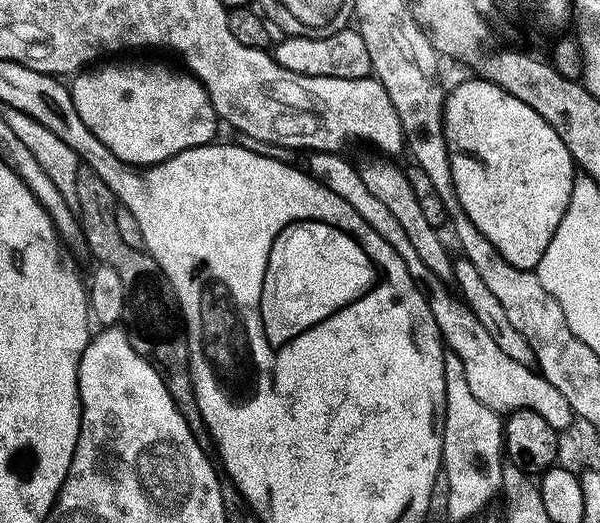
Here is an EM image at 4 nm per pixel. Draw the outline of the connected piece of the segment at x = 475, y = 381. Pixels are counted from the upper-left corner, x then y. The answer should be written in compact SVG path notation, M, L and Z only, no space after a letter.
M391 221L387 226L379 229L381 239L389 243L401 255L401 259L409 267L409 275L419 284L420 289L427 295L427 302L433 311L433 319L437 319L439 333L443 337L446 348L465 363L465 375L469 379L469 387L473 390L473 395L485 403L493 412L500 415L510 415L518 413L519 410L533 411L549 423L556 431L564 431L571 424L576 424L575 412L569 407L565 395L557 391L557 387L550 385L545 378L539 376L534 368L517 363L517 359L509 359L497 343L493 343L493 338L489 336L489 331L481 327L477 315L473 315L470 308L454 292L450 293L448 286L440 281L425 263L421 263L421 255L413 251L413 243L401 231L401 223Z

